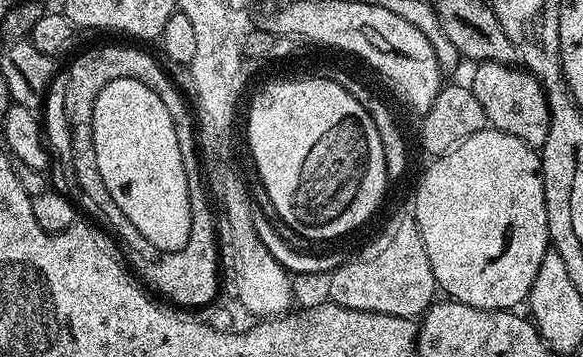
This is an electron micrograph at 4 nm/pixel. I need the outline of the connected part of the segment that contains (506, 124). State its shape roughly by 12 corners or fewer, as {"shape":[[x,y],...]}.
{"shape":[[504,62],[473,67],[493,129],[541,148],[550,110],[538,79]]}

